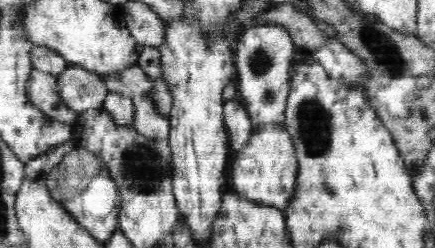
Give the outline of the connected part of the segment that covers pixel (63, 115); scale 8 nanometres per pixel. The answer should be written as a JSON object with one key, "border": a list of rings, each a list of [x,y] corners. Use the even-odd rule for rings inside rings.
{"border":[[[32,69],[26,83],[27,99],[35,109],[47,117],[63,123],[73,123],[78,114],[62,102],[56,88],[57,82],[57,77]]]}

